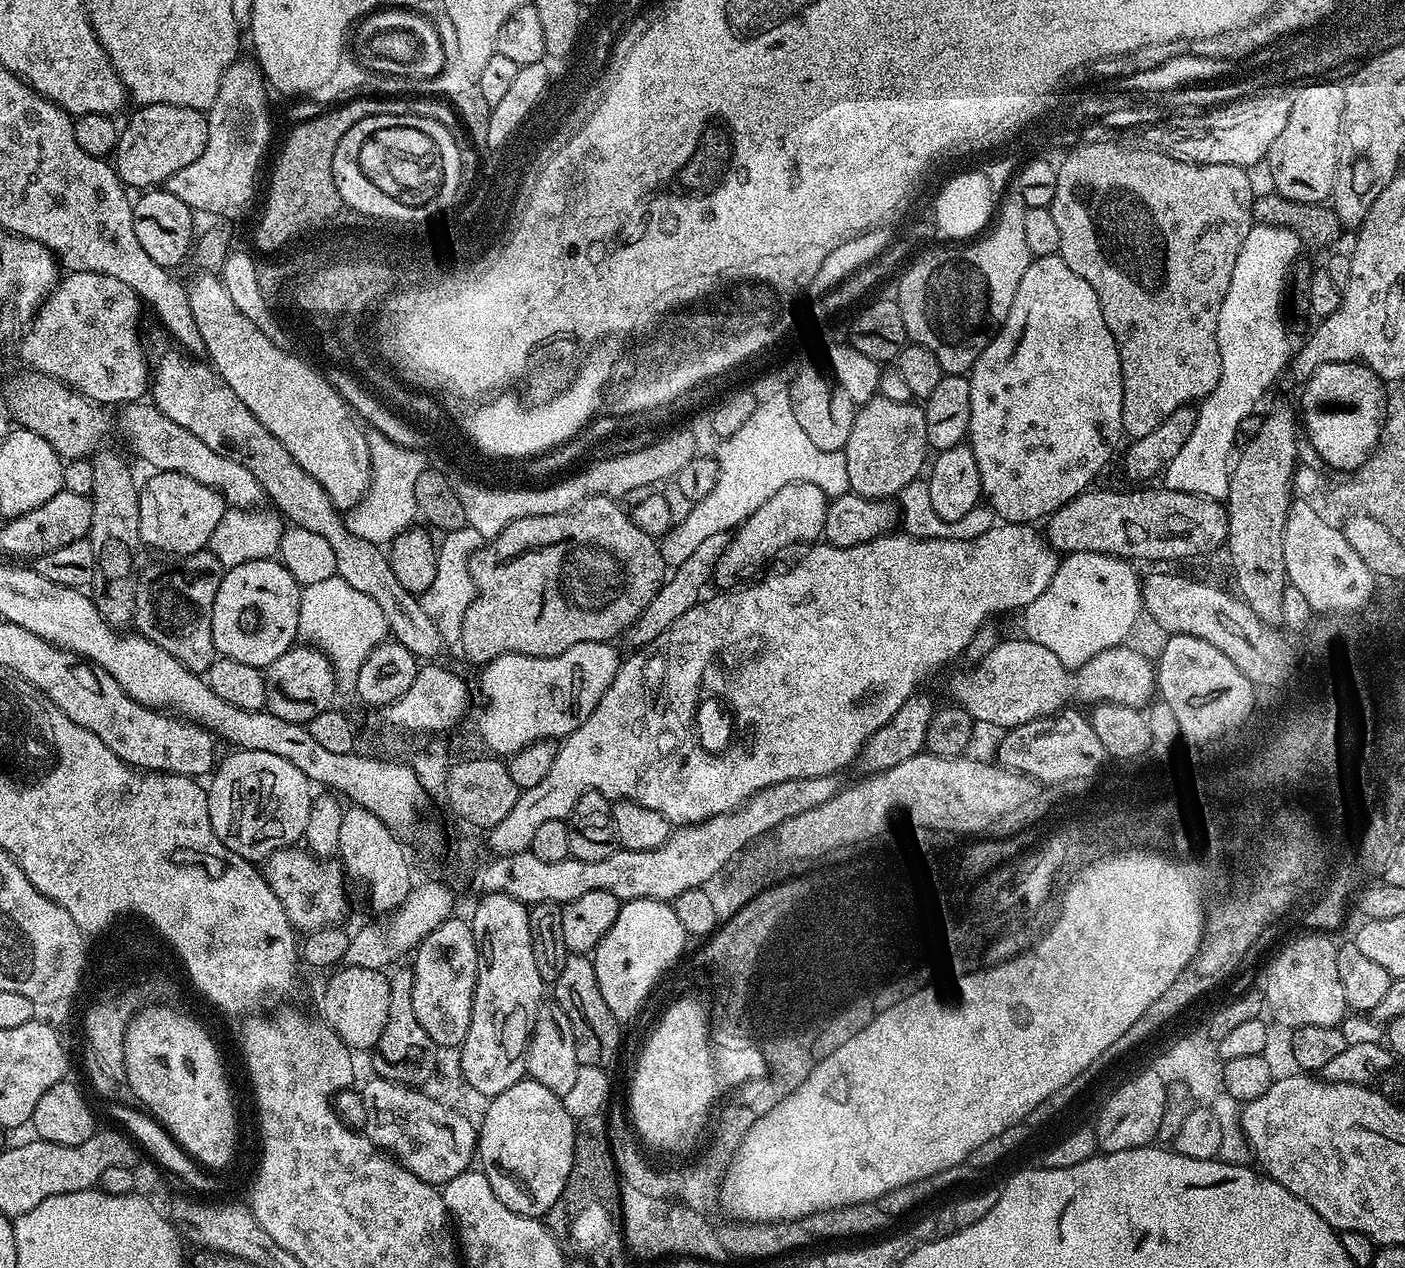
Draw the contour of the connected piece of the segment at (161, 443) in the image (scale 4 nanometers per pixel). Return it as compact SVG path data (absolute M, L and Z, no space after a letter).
M136 402L131 405L132 424L140 431L140 445L137 446L136 452L146 463L153 464L153 469L180 472L184 476L194 478L215 489L234 508L254 508L261 503L261 477L247 463L218 450L212 450L190 430L171 421L155 404L144 403Z

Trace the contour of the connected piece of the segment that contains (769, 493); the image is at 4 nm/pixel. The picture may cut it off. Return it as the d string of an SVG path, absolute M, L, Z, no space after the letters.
M777 398L761 403L750 418L742 422L742 426L738 426L737 433L721 439L718 445L720 449L714 452L714 459L720 464L719 482L714 486L714 490L710 490L710 494L706 494L704 500L693 503L690 514L686 514L681 524L673 524L671 530L659 541L660 553L669 569L677 568L682 562L686 562L686 558L690 558L690 554L694 554L694 550L698 550L698 545L706 538L711 538L713 534L731 533L739 528L750 514L754 514L754 510L770 502L770 498L774 498L774 494L778 494L782 486L790 486L794 482L810 482L821 488L829 498L849 495L850 474L846 470L843 451L818 450L818 446L810 442L806 430L798 426L791 399Z

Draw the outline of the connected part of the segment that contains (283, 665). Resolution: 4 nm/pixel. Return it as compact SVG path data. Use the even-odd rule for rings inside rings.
M315 646L288 648L282 658L268 665L266 676L275 688L268 697L267 707L274 715L288 723L307 725L308 721L318 714L333 707L332 699L336 696L338 675L328 657ZM276 688L280 692L276 692Z

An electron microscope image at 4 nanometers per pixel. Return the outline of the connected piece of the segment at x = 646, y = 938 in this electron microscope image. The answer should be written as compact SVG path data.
M648 896L641 900L630 900L620 905L620 913L610 926L610 930L600 939L594 949L594 963L598 974L598 984L606 1004L615 1014L617 1020L627 1022L631 1016L640 1012L640 1007L648 1000L652 987L660 980L660 975L684 952L684 943L689 943L690 937L685 932L682 922L678 920L675 907L666 900L652 900Z

